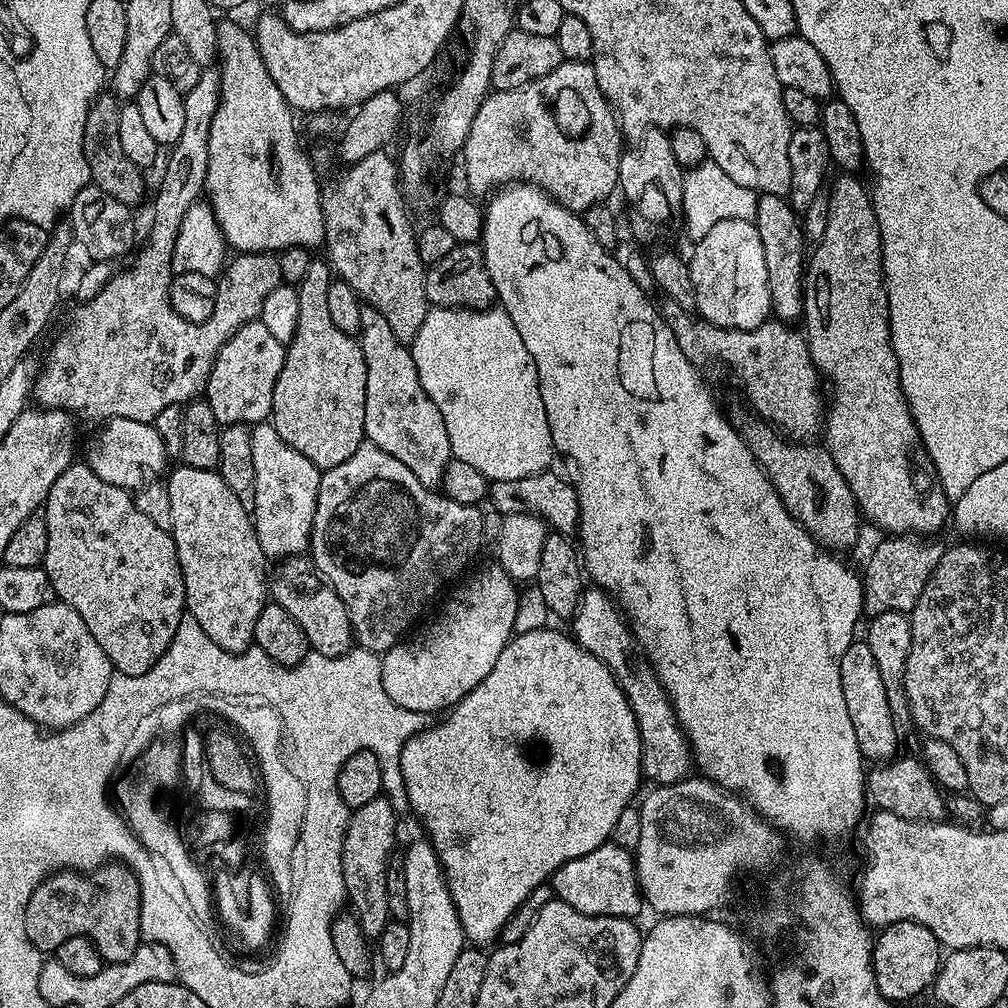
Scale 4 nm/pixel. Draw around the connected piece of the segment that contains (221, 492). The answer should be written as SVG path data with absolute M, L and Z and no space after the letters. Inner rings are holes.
M179 466L167 473L166 487L170 494L170 511L174 517L172 541L178 550L178 562L182 566L184 579L184 607L187 615L202 626L210 642L218 642L227 652L245 652L253 647L254 622L262 614L264 605L270 600L269 561L258 542L256 525L252 522L249 509L234 498L234 490L226 486L219 471L210 468Z

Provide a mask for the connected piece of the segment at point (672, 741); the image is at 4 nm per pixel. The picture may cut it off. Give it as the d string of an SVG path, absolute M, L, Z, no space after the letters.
M589 587L580 597L580 605L576 607L576 614L571 617L570 624L571 635L611 670L634 710L642 742L640 767L643 775L647 779L649 776L653 780L651 783L656 786L685 779L689 775L688 767L691 769L694 764L692 749L688 747L688 739L676 721L676 712L672 709L668 691L660 684L655 670L642 655L638 641L632 635L623 612L616 607L615 600L604 589Z

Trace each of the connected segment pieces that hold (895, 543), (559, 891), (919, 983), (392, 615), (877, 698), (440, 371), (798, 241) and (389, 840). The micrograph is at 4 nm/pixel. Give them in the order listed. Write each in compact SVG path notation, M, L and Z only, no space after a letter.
M892 534L884 540L868 556L868 561L862 567L862 579L864 582L864 611L865 617L871 618L887 612L911 613L915 609L918 598L922 598L922 590L926 590L926 582L930 574L938 566L945 550L943 543L939 544L936 538L917 538L912 534Z
M609 842L598 846L598 850L590 850L590 854L582 854L582 858L574 858L566 862L552 873L550 881L555 899L566 902L566 906L574 906L587 916L623 916L636 918L642 908L642 893L636 877L636 862L629 849Z
M903 920L894 922L875 937L872 946L872 969L876 975L878 990L887 1000L912 1000L919 992L933 987L936 974L942 963L942 945L940 941L918 922Z
M367 442L360 444L342 466L329 468L321 475L312 519L310 557L328 579L327 587L342 598L359 647L377 654L392 649L423 614L436 591L450 583L479 554L484 540L484 516L480 510L477 505L454 502L439 491L422 486L398 458L390 458L386 450L378 450L378 446Z
M856 638L850 646L846 646L846 654L842 654L842 695L846 698L846 710L850 710L850 726L854 726L854 738L858 738L860 753L868 762L887 762L897 755L896 747L900 744L901 733L892 716L893 701L888 700L890 689L882 682L882 674L878 674L878 661L870 651L867 639Z
M429 307L410 347L422 390L426 390L434 406L438 406L442 422L446 422L446 434L450 434L455 459L474 466L490 482L526 478L551 465L548 463L552 456L554 460L554 449L550 422L546 422L546 406L542 406L536 363L530 358L530 350L526 350L526 342L522 342L522 334L518 334L503 308Z
M760 194L756 197L758 239L766 257L766 278L770 286L772 316L785 322L796 322L804 314L804 273L806 271L806 239L797 209L783 196Z
M384 799L366 802L366 806L355 809L349 815L342 850L342 878L346 882L350 908L364 935L369 938L379 938L390 919L386 870L388 861L394 856L392 847L396 844L396 812L391 802Z

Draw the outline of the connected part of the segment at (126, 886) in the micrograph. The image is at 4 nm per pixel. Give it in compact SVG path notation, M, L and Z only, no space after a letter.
M105 868L104 871L92 870L85 874L79 870L57 870L47 876L30 894L30 902L26 906L26 938L41 954L52 954L66 938L86 937L98 950L104 964L121 964L134 955L134 950L142 942L140 934L140 902L142 887L134 882L122 868Z

